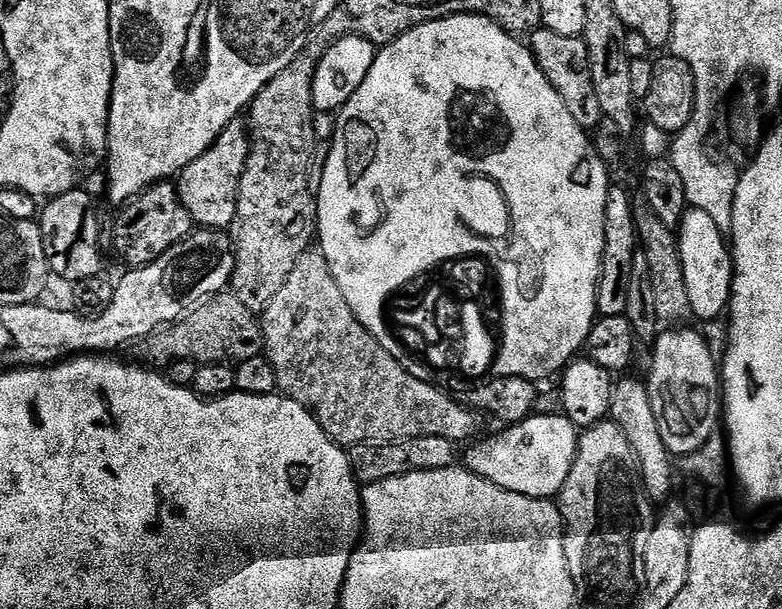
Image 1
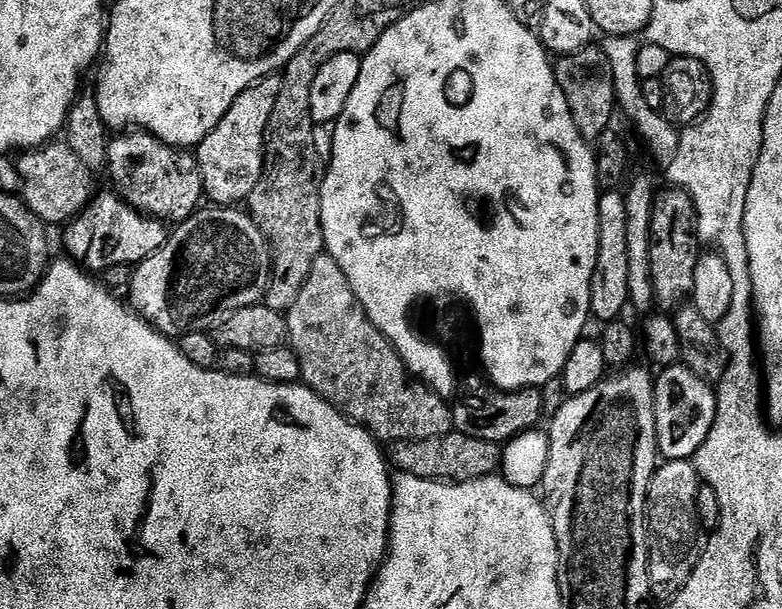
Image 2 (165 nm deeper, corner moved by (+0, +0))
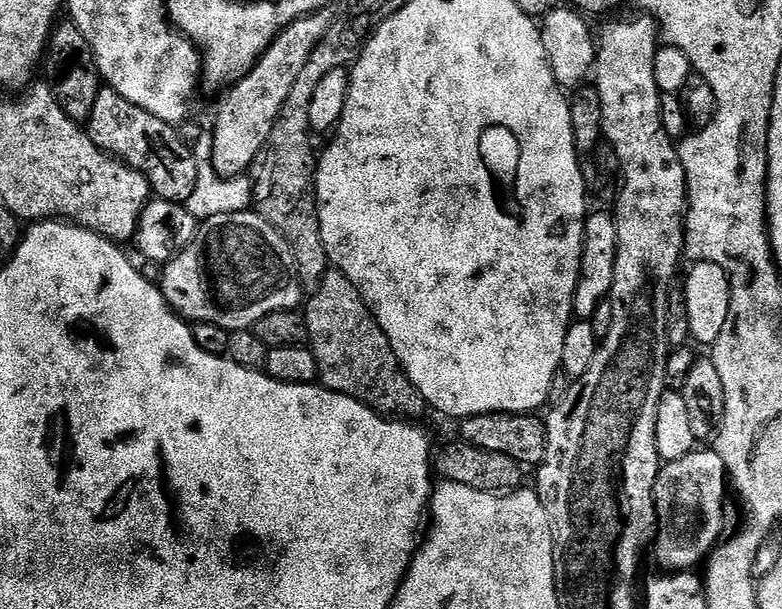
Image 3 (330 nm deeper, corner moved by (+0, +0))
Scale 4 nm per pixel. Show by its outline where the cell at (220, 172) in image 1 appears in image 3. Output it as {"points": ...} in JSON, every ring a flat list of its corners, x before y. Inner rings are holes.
{"points":[[328,10,312,12,281,28,271,46,260,55,259,62,223,93,224,101,216,112,216,125,210,128,212,166,222,180,243,177,258,158,262,146,266,146,266,138,270,138,270,130,274,130,274,122,286,98,290,98,290,90,294,90,302,66,306,66,306,58,314,54,314,46,318,46,326,30,330,30,334,19,330,13]]}

